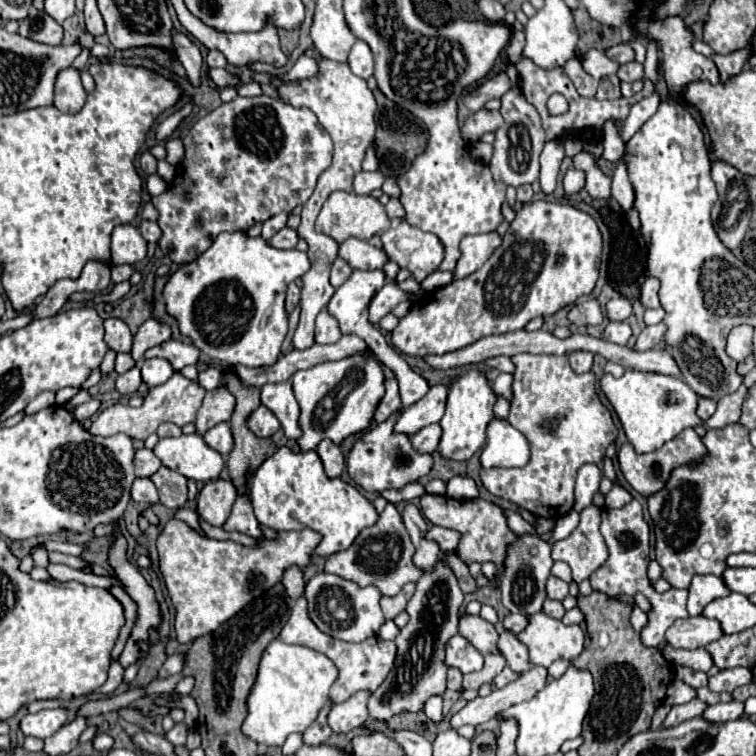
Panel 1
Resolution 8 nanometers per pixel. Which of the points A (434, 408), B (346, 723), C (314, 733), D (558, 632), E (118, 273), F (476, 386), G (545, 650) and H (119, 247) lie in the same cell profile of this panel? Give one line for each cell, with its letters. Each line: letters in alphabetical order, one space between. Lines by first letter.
A
B
C
D G
E
F
H

